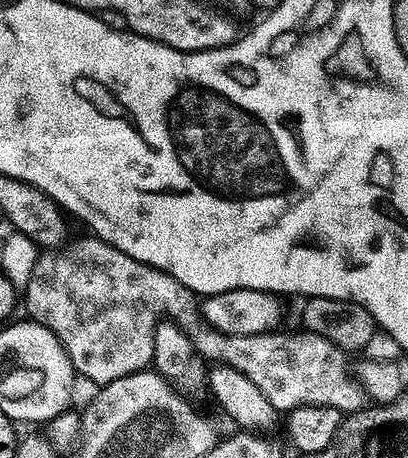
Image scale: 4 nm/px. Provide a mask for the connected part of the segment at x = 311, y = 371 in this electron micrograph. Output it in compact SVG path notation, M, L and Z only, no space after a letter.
M88 237L41 252L23 291L23 310L25 306L29 313L26 315L48 328L61 341L74 371L80 377L82 374L87 381L97 382L96 385L102 387L128 374L138 374L140 370L150 369L156 328L167 316L168 321L176 323L191 337L206 363L237 369L243 376L247 376L247 380L251 380L251 384L255 384L255 388L259 388L259 392L263 392L263 396L267 396L267 400L271 400L278 412L288 412L300 406L330 406L346 415L355 414L366 405L365 393L351 375L351 366L345 363L346 351L331 344L331 340L308 332L270 332L255 336L219 332L203 320L198 295L179 284L179 280L175 280L167 272L119 252L119 248L107 244L99 237Z

